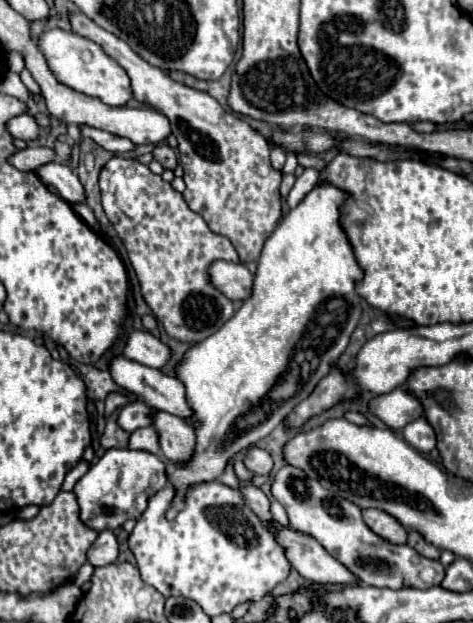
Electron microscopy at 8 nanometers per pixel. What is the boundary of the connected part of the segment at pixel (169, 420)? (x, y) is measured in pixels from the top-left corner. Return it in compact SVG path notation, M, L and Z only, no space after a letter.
M154 410L152 418L166 460L182 460L182 456L190 456L190 448L194 448L194 432L190 432L190 426L180 416L164 410Z

